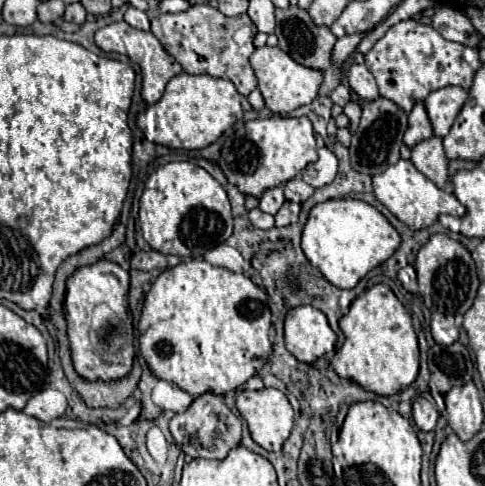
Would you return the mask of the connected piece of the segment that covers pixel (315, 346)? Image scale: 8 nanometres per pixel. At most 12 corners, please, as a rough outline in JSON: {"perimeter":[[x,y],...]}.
{"perimeter":[[297,306],[285,316],[287,350],[313,364],[335,350],[325,314]]}

